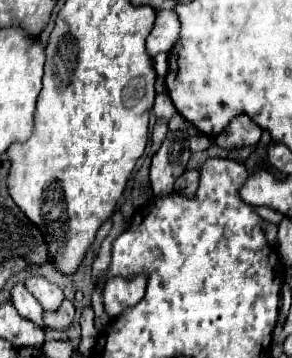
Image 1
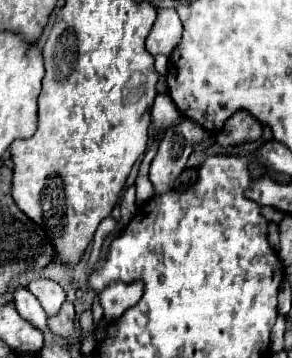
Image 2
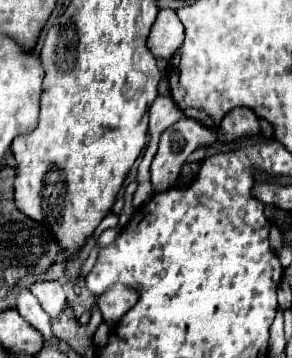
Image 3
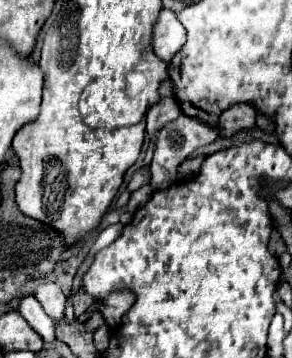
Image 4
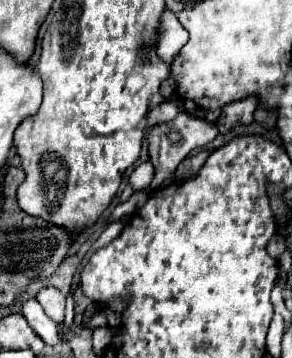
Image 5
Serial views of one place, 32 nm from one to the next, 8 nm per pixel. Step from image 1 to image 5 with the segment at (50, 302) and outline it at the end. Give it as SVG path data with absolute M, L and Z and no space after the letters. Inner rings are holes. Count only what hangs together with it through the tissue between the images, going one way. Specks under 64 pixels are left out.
M44 288L38 292L36 300L42 304L44 312L56 322L56 324L62 324L64 322L64 312L66 312L66 296L56 290L56 288Z

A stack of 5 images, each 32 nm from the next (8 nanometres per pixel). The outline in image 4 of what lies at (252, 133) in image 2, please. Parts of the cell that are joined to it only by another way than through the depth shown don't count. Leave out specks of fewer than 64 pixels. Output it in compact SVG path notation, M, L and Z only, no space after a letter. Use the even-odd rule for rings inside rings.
M232 104L220 114L218 120L220 136L232 136L240 128L252 128L256 124L254 116L256 116L254 104Z

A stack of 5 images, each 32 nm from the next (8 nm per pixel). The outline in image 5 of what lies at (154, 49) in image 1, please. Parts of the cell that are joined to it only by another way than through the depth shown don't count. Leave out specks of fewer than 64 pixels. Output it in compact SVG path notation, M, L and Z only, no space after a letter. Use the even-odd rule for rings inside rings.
M166 10L162 14L162 24L160 24L160 40L158 40L158 56L166 62L172 64L172 60L178 56L182 46L188 42L188 32L180 24L178 16L172 10Z

